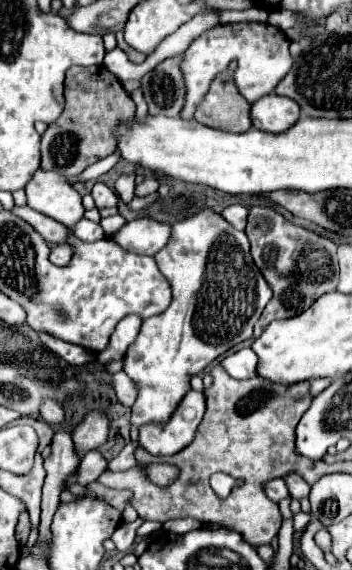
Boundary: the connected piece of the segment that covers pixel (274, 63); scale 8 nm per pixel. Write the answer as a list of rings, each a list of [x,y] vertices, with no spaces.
[[[238,23],[238,25],[218,25],[214,29],[204,31],[200,37],[196,37],[190,47],[182,53],[180,69],[186,83],[186,103],[180,111],[182,119],[192,119],[196,107],[202,103],[204,95],[208,93],[210,83],[228,69],[228,63],[232,59],[238,59],[238,67],[234,71],[234,83],[244,95],[246,101],[256,101],[262,95],[268,95],[274,91],[274,87],[284,79],[284,75],[292,67],[292,55],[288,51],[288,39],[286,35],[268,25],[268,23]]]

